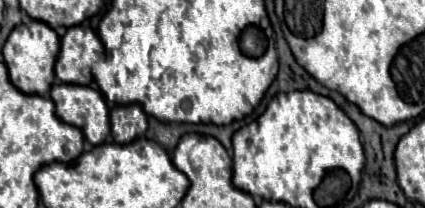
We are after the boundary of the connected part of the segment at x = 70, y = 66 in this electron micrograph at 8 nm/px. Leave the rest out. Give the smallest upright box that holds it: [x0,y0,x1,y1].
[54,26,104,84]

